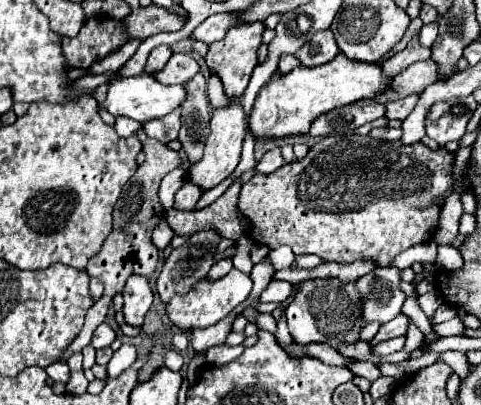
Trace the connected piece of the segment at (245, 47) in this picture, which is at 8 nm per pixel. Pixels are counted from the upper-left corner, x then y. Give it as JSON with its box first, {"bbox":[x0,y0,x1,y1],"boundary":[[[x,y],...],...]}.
{"bbox":[205,22,265,98],"boundary":[[[253,22],[253,24],[235,24],[231,30],[227,30],[225,38],[219,42],[213,42],[205,54],[205,64],[209,68],[211,74],[217,74],[223,82],[223,90],[227,94],[227,98],[239,98],[245,88],[247,82],[251,78],[253,68],[257,66],[257,48],[261,44],[261,34],[263,34],[265,26],[263,22]]]}

